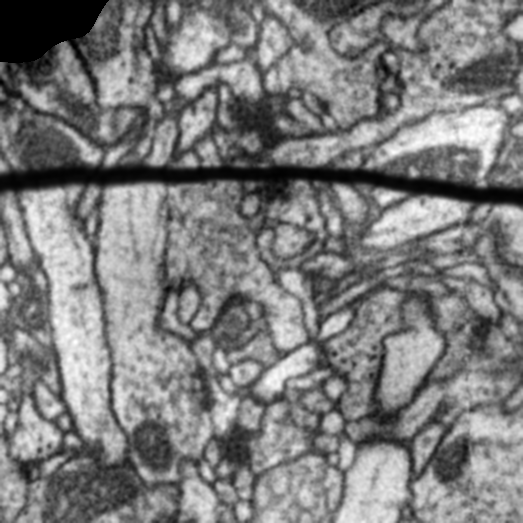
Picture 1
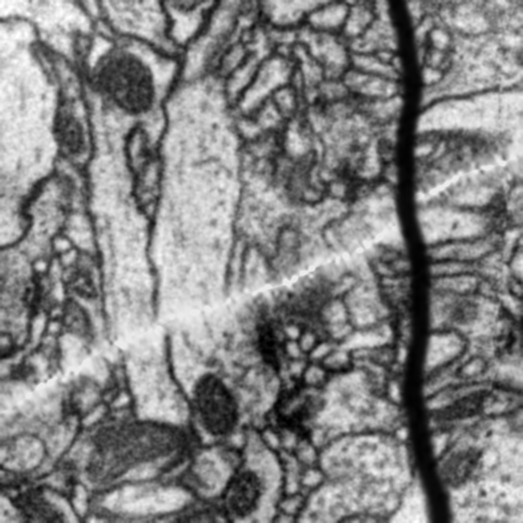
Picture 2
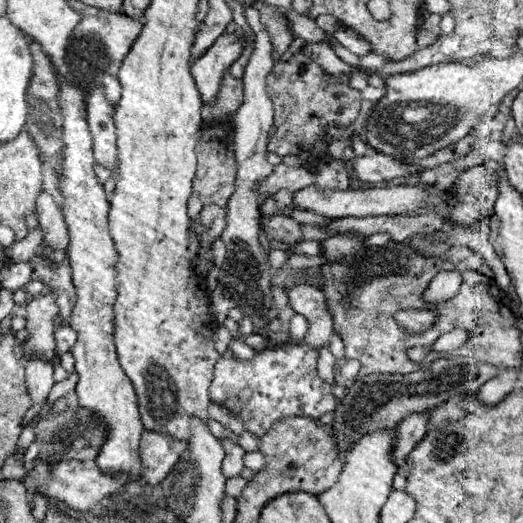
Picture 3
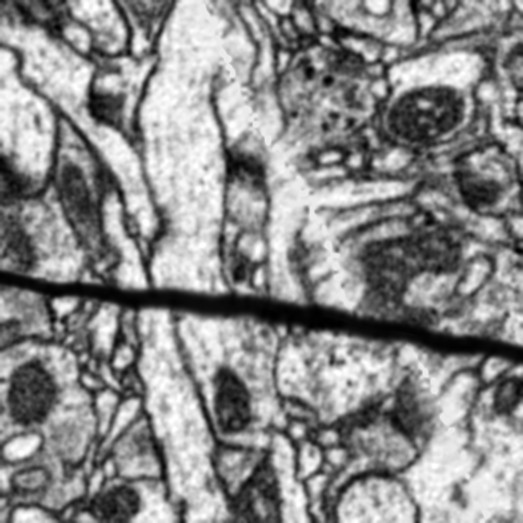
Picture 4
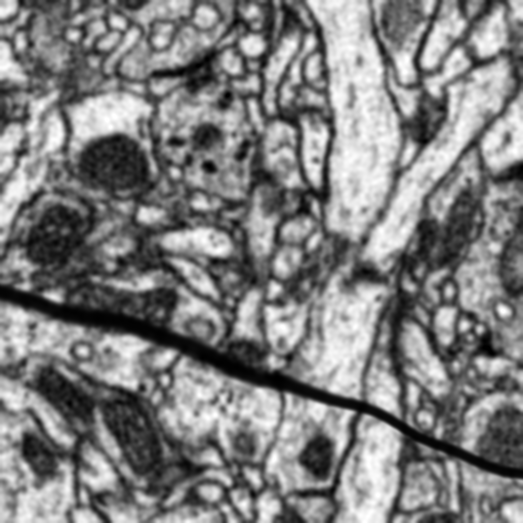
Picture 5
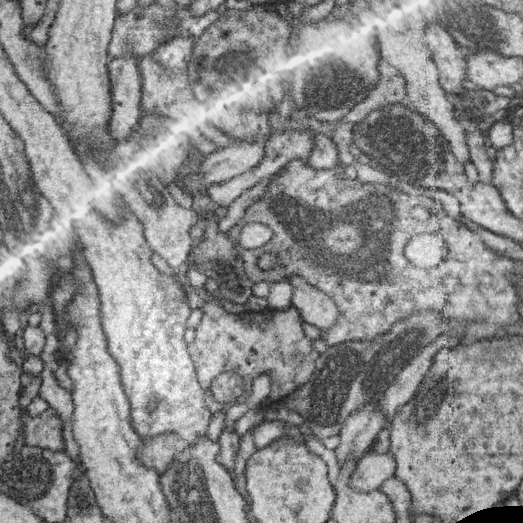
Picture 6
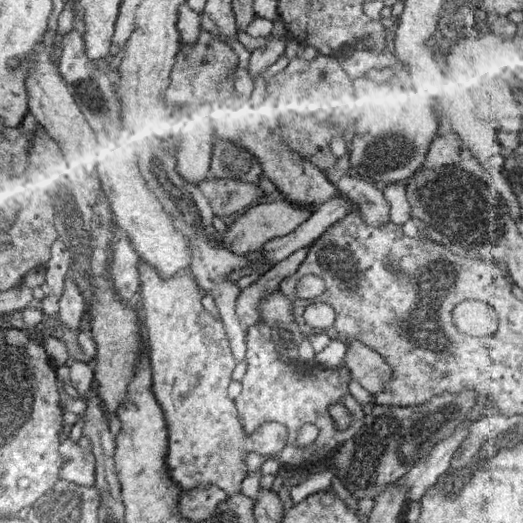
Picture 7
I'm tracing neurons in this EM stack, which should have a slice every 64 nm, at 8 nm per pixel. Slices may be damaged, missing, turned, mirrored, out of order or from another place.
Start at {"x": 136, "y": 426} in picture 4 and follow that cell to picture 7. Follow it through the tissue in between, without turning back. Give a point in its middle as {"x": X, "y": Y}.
{"x": 79, "y": 467}

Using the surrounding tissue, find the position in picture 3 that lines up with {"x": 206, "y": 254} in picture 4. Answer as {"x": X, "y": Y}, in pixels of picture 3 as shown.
{"x": 170, "y": 209}

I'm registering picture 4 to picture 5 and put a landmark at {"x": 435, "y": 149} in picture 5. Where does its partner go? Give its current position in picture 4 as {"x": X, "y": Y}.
{"x": 107, "y": 129}

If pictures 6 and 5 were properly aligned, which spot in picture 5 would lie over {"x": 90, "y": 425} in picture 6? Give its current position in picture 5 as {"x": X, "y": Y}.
{"x": 378, "y": 487}

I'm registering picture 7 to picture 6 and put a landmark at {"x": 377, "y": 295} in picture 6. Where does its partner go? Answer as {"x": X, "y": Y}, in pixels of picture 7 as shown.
{"x": 424, "y": 358}

